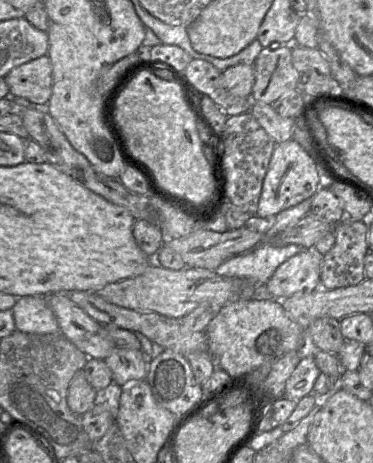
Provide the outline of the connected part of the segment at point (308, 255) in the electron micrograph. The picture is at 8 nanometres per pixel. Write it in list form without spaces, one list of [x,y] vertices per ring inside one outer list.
[[[314,249],[303,250],[283,262],[265,283],[274,299],[307,294],[321,286],[323,255]]]

